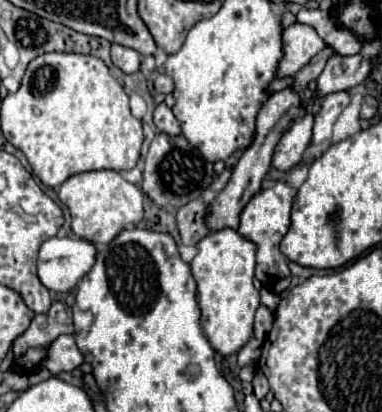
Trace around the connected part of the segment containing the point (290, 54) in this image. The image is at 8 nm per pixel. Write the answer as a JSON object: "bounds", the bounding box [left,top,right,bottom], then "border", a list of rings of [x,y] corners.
{"bounds":[279,24,325,76],"border":[[[291,24],[283,30],[283,50],[285,58],[279,62],[279,76],[293,76],[301,70],[321,48],[325,42],[319,38],[315,28],[307,24]]]}

